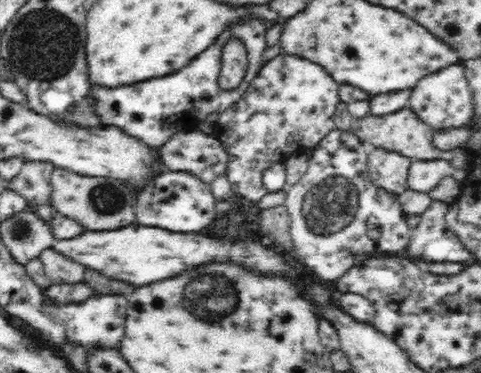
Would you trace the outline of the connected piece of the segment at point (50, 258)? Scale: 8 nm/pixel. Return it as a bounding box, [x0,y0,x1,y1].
[38,249,86,285]

